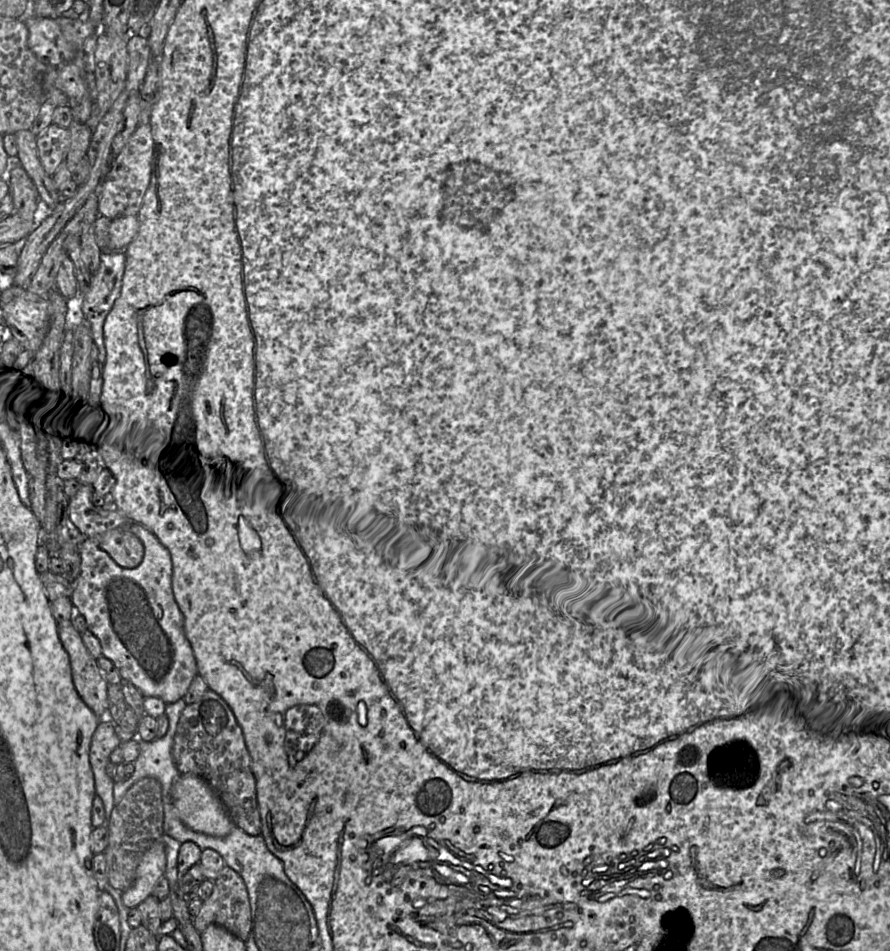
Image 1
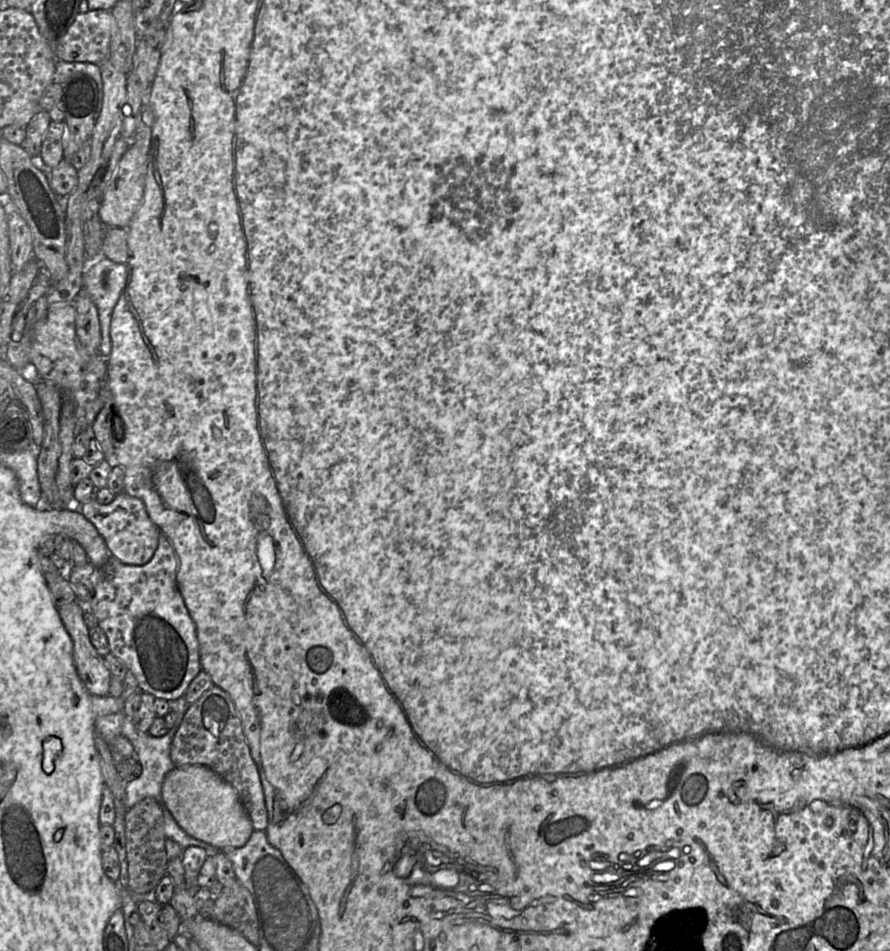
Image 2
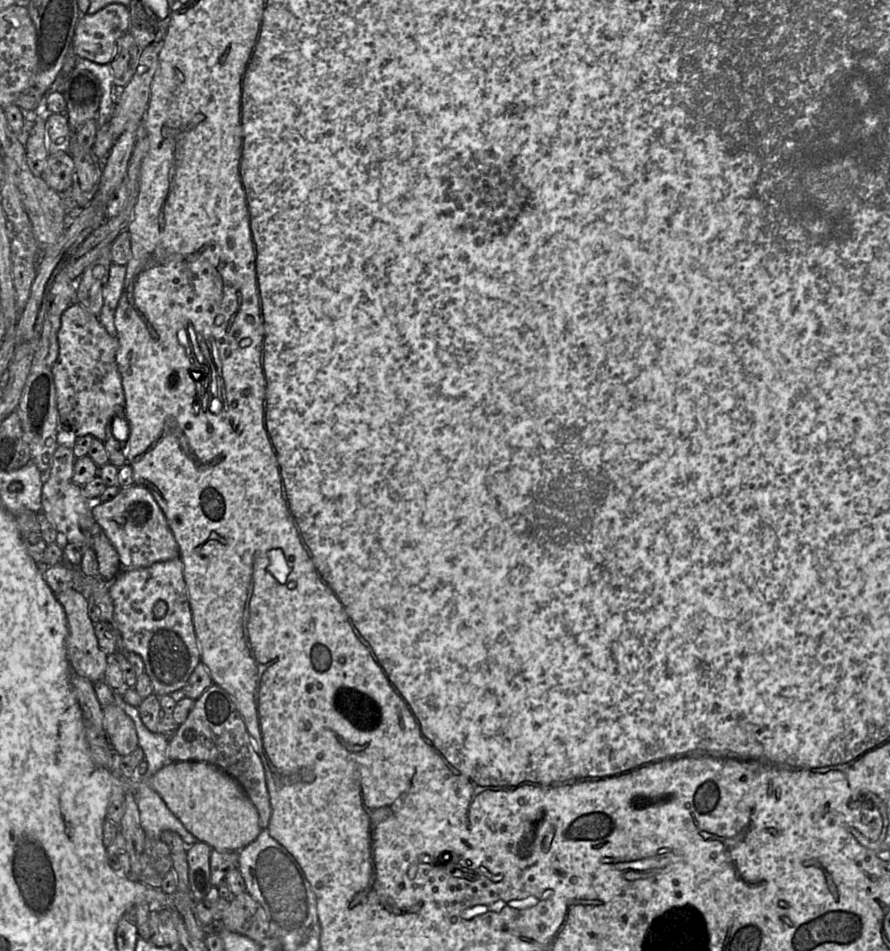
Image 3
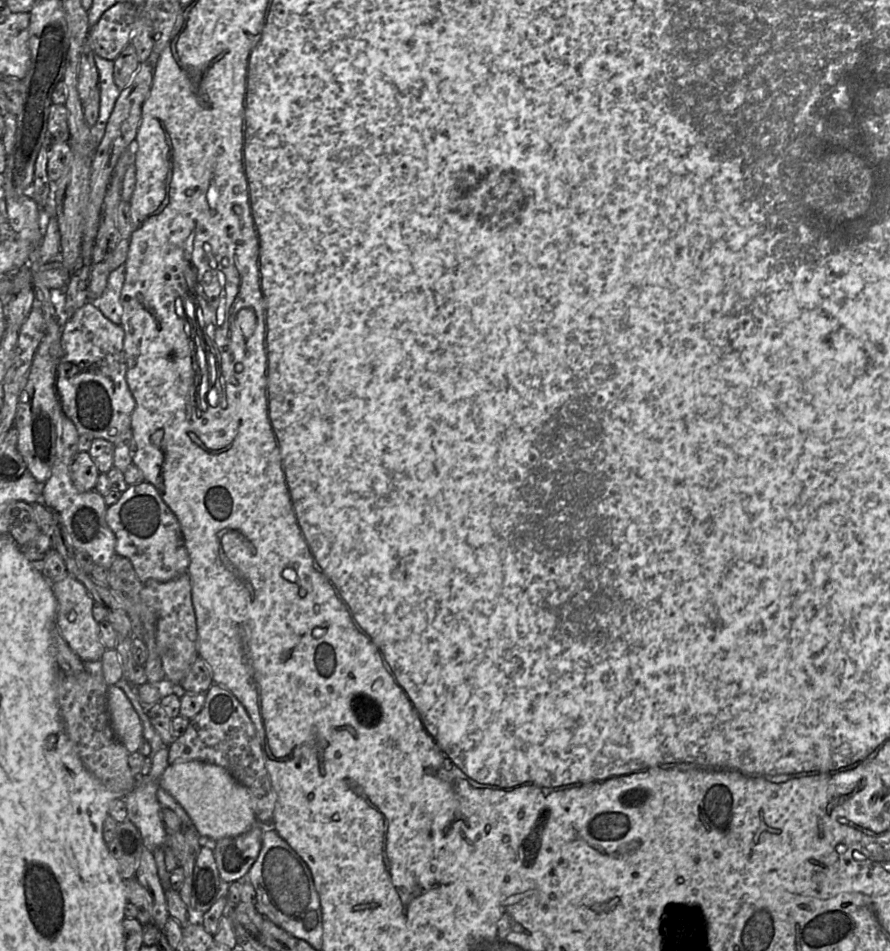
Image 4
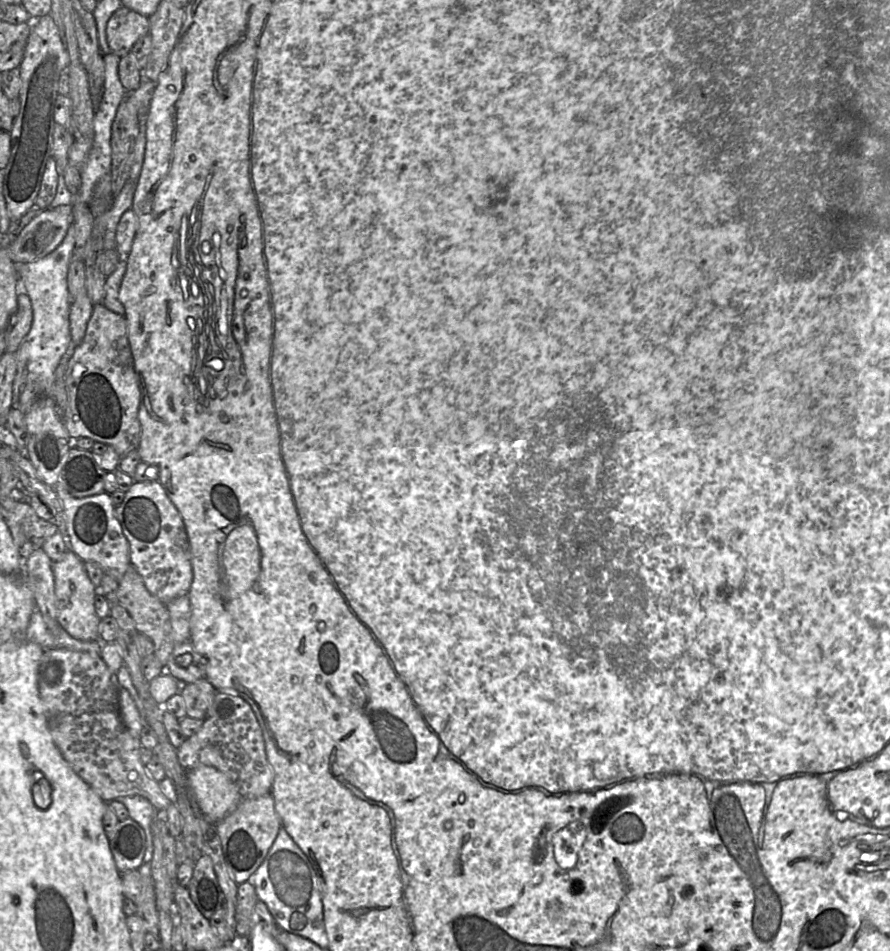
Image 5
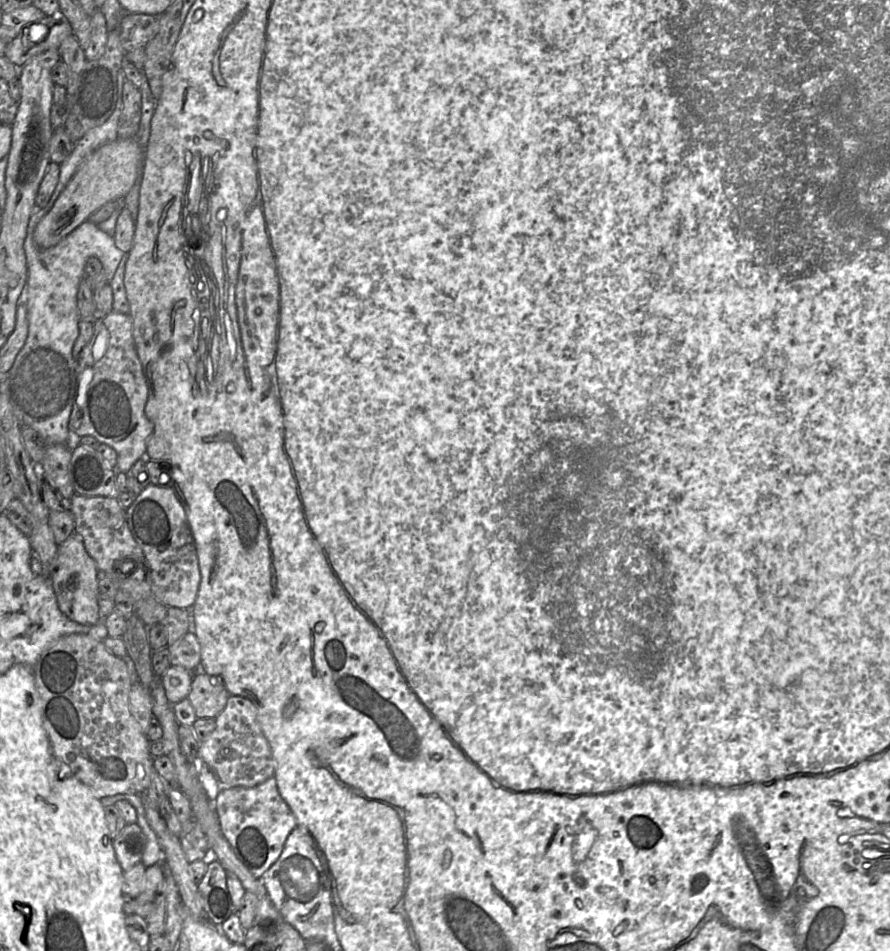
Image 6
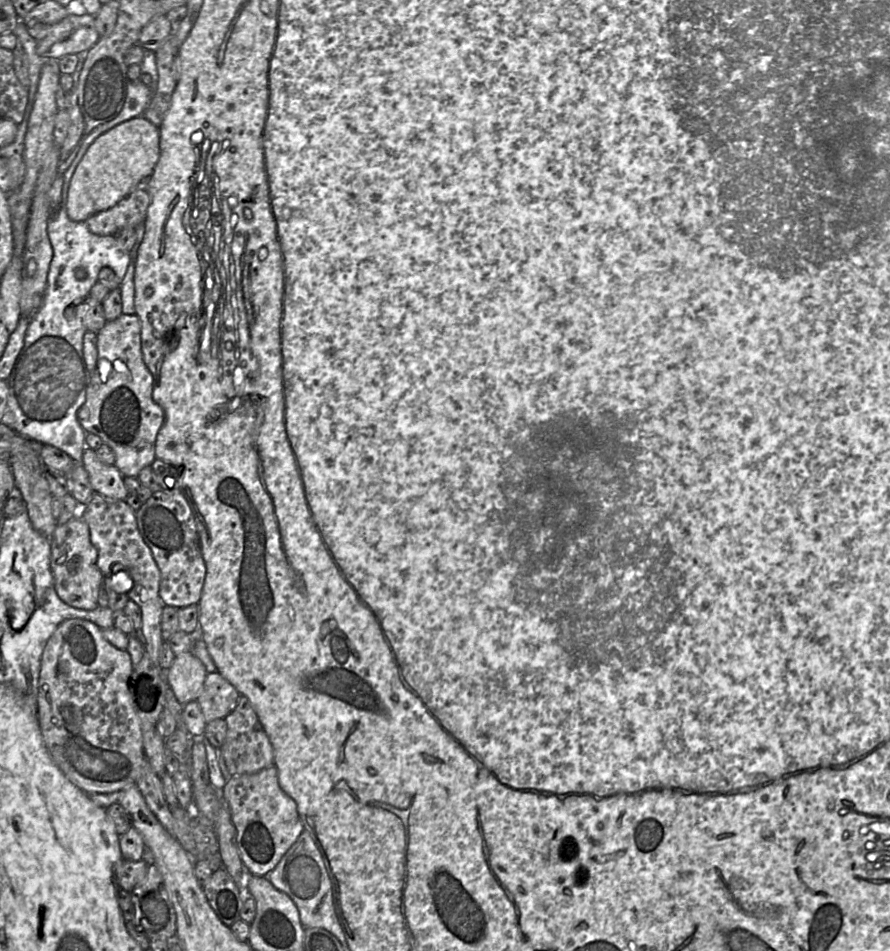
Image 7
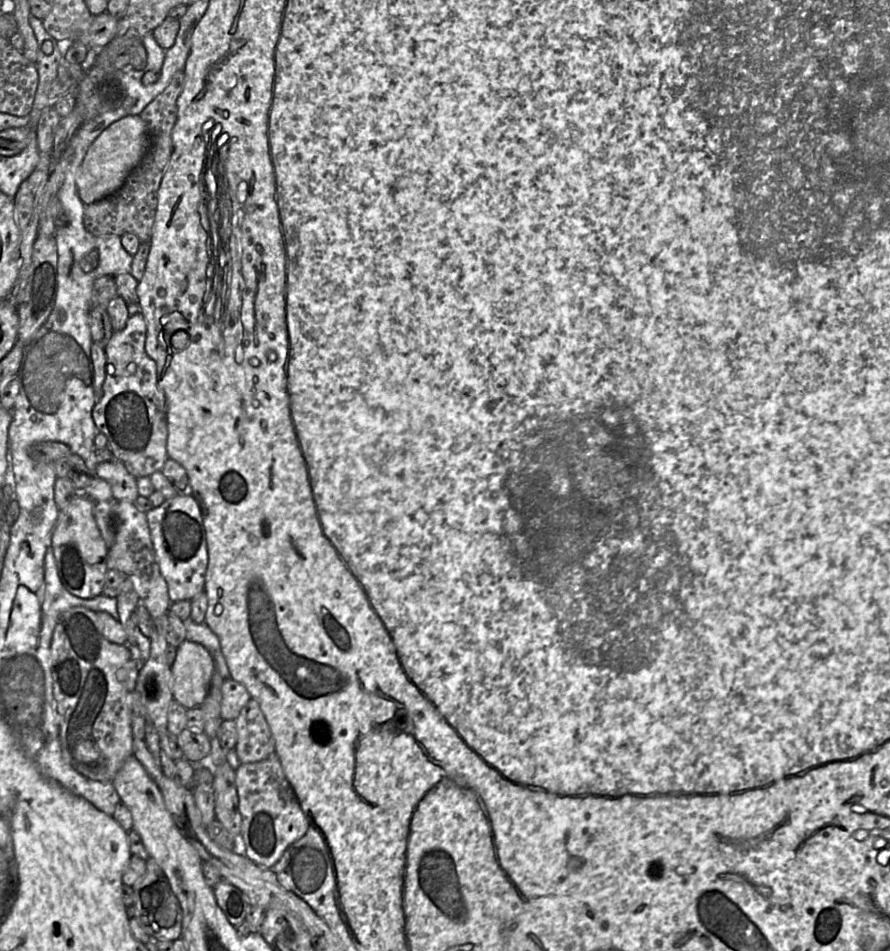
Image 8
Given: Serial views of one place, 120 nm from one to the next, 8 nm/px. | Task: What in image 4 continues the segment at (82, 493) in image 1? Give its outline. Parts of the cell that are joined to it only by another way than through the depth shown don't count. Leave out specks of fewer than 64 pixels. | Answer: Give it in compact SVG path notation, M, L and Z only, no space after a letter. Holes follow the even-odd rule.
M150 482L129 485L117 503L107 506L106 521L116 537L116 555L130 560L138 579L143 584L148 581L167 582L188 573L190 556L179 521L158 489Z

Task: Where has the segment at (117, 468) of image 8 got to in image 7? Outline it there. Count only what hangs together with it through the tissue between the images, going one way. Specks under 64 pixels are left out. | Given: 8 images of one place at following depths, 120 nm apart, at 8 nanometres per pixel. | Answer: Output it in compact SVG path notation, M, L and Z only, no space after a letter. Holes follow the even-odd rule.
M85 448L81 463L88 473L94 493L112 499L127 498L129 492L124 484L124 476L114 465L103 463L93 449Z

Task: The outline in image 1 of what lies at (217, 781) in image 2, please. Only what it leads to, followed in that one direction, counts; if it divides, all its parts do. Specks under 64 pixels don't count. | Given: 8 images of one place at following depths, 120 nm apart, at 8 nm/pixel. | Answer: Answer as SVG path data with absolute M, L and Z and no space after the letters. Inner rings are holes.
M180 774L171 787L171 798L178 817L194 831L214 837L224 837L233 827L237 827L210 785L197 775Z

